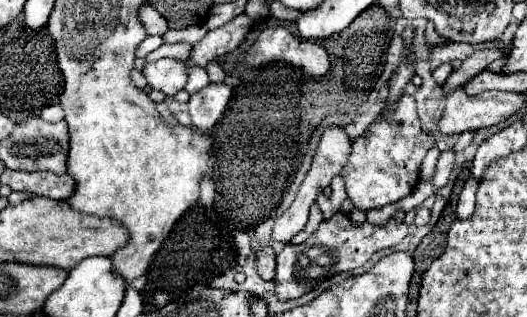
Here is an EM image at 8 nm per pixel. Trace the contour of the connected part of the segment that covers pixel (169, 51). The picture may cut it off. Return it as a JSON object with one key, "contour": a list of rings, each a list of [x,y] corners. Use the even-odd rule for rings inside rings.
{"contour":[[[176,43],[176,45],[162,45],[160,49],[156,49],[154,53],[150,53],[148,57],[146,57],[146,61],[156,61],[156,59],[160,59],[160,57],[174,57],[174,59],[178,59],[178,61],[184,61],[184,59],[188,59],[190,57],[190,45],[186,45],[186,43]]]}

